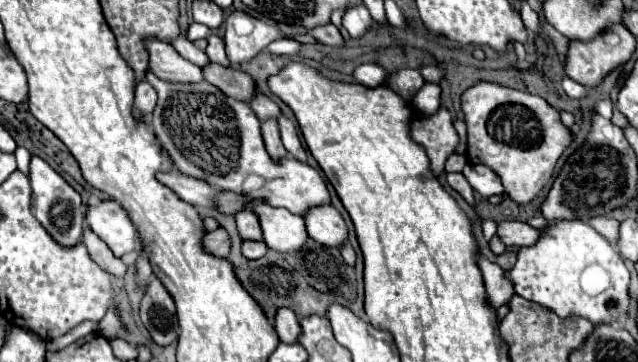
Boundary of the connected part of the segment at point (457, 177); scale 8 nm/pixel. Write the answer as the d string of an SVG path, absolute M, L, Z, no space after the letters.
M454 172L454 174L448 174L448 184L456 190L456 192L460 192L472 206L474 206L474 198L472 198L472 186L468 184L468 180L466 180L466 176L462 174L462 172Z

